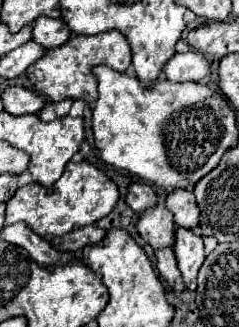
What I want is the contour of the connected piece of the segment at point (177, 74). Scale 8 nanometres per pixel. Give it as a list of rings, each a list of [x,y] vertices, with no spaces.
[[[174,52],[174,56],[164,64],[164,78],[172,80],[172,82],[184,82],[184,80],[192,80],[192,82],[200,82],[202,78],[210,76],[210,68],[208,62],[202,54],[198,52]]]

